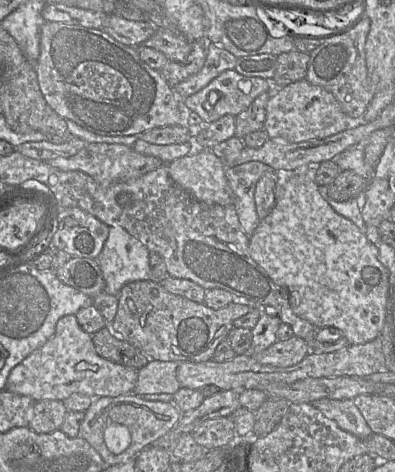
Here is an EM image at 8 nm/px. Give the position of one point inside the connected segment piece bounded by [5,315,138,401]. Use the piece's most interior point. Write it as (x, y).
(67, 363)

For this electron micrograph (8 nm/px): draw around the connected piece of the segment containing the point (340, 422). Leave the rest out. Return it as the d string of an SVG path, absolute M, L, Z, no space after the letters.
M323 398L313 401L311 405L326 418L335 421L339 428L360 439L365 439L372 434L372 430L365 422L353 400Z

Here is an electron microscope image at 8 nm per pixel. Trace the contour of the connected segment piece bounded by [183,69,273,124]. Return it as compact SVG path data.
M234 69L225 70L200 91L187 97L183 104L191 112L198 114L206 124L209 124L225 115L236 117L248 108L257 96L270 90L271 87L273 87L271 80L259 77L246 77Z

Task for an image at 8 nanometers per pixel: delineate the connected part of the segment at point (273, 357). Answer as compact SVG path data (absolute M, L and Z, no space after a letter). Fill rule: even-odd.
M294 335L290 339L276 341L265 350L253 354L261 364L275 367L290 367L301 362L309 353L307 343Z

